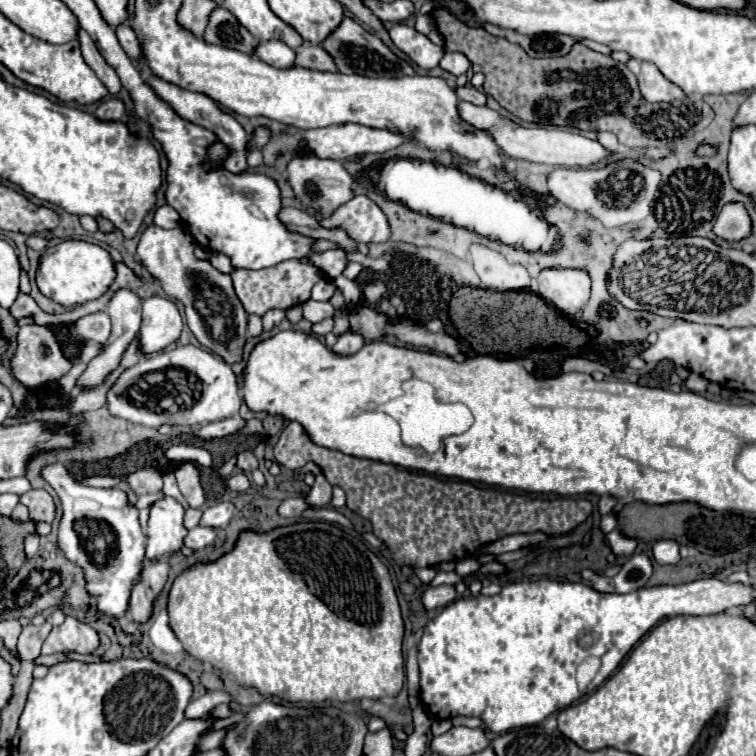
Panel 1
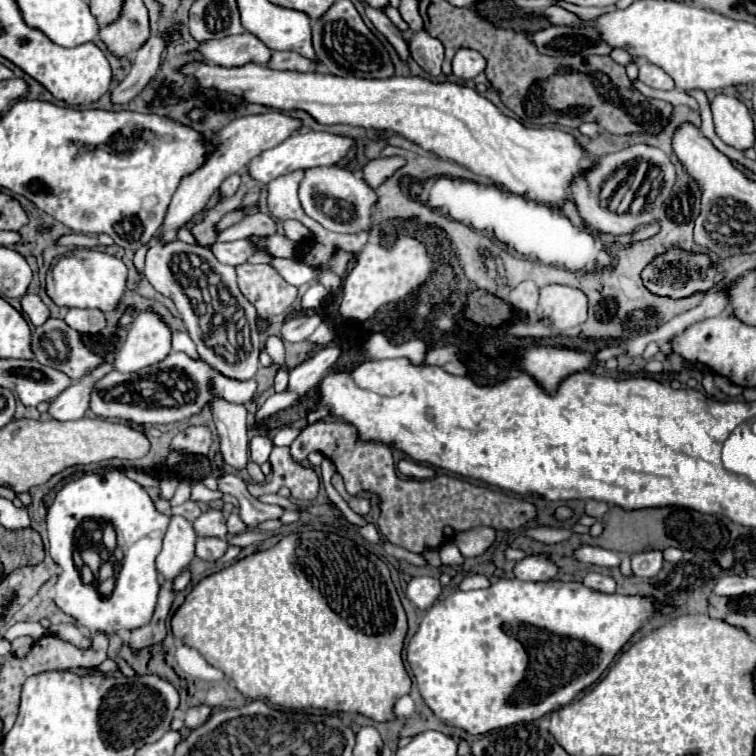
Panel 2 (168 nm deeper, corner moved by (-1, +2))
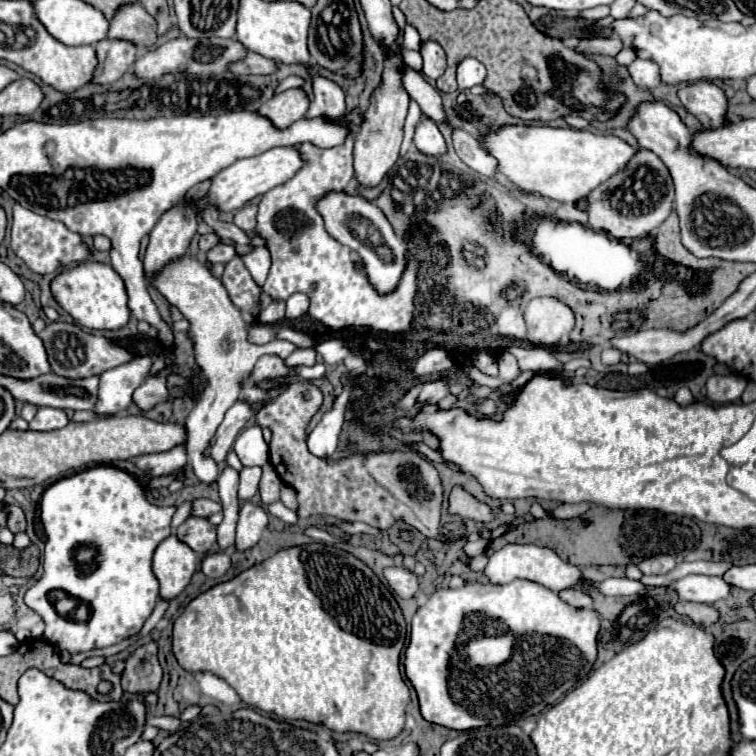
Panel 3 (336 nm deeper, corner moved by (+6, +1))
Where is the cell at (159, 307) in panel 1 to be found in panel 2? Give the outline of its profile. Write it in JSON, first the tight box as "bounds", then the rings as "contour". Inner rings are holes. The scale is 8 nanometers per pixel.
{"bounds":[114,310,172,372],"contour":[[[142,310],[120,346],[114,366],[120,372],[140,370],[164,360],[172,350],[172,330],[156,310]]]}

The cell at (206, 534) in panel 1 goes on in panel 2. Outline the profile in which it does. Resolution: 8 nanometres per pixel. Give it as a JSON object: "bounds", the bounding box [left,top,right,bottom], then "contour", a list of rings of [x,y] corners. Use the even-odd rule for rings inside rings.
{"bounds":[196,536,228,560],"contour":[[[204,536],[204,538],[198,538],[196,540],[196,556],[202,558],[202,560],[218,560],[228,548],[228,542],[222,540],[222,538],[210,538],[210,536]]]}

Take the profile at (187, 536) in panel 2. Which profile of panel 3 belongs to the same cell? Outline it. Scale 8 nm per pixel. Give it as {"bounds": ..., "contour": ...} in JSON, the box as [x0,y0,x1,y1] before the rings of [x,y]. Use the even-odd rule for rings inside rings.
{"bounds":[153,535,197,599],"contour":[[[175,535],[165,539],[153,555],[153,571],[161,585],[161,599],[175,599],[191,581],[197,569],[197,553],[189,551]]]}

